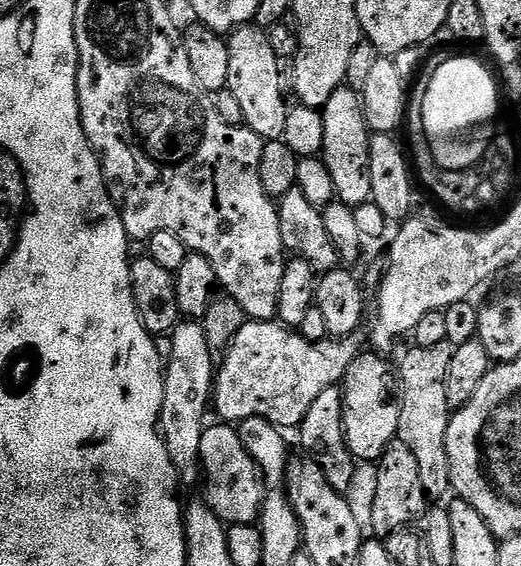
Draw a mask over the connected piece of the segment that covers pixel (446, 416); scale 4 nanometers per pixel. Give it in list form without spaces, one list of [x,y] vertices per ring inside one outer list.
[[[442,343],[431,348],[412,346],[411,352],[398,364],[401,394],[401,421],[399,422],[398,442],[404,443],[417,457],[417,470],[421,472],[421,485],[425,489],[428,500],[439,501],[446,491],[452,490],[449,455],[445,449],[445,437],[449,429],[449,421],[453,408],[445,397],[445,377],[449,369],[449,361],[453,361],[456,344]]]

